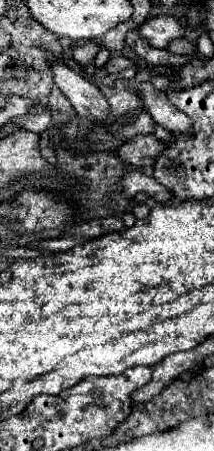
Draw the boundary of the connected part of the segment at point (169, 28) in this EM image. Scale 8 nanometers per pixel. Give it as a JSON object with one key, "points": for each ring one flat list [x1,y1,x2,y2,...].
{"points":[[155,16,137,26,137,34,153,48,165,48,169,40,181,36,181,24,171,16]]}

